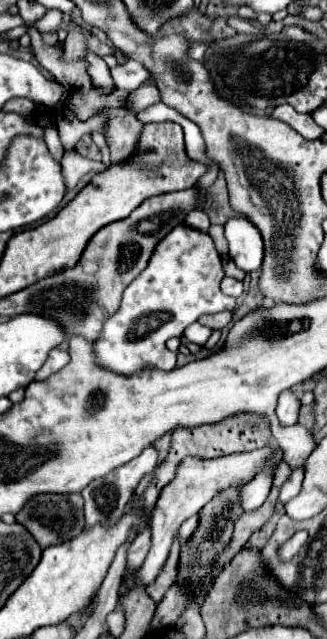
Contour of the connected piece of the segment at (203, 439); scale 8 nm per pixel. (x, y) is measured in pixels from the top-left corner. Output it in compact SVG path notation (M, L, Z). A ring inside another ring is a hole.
M235 415L231 419L225 419L221 423L215 425L199 425L199 427L191 427L191 429L175 429L171 435L171 447L167 457L163 459L163 463L155 469L155 475L149 483L149 487L143 493L143 503L145 509L149 511L149 507L153 507L161 495L161 489L175 477L175 471L179 467L179 463L185 457L199 457L199 459L215 459L215 457L223 457L223 455L231 455L231 453L241 453L241 451L253 451L259 447L265 447L271 443L271 431L269 431L269 421L261 415Z

